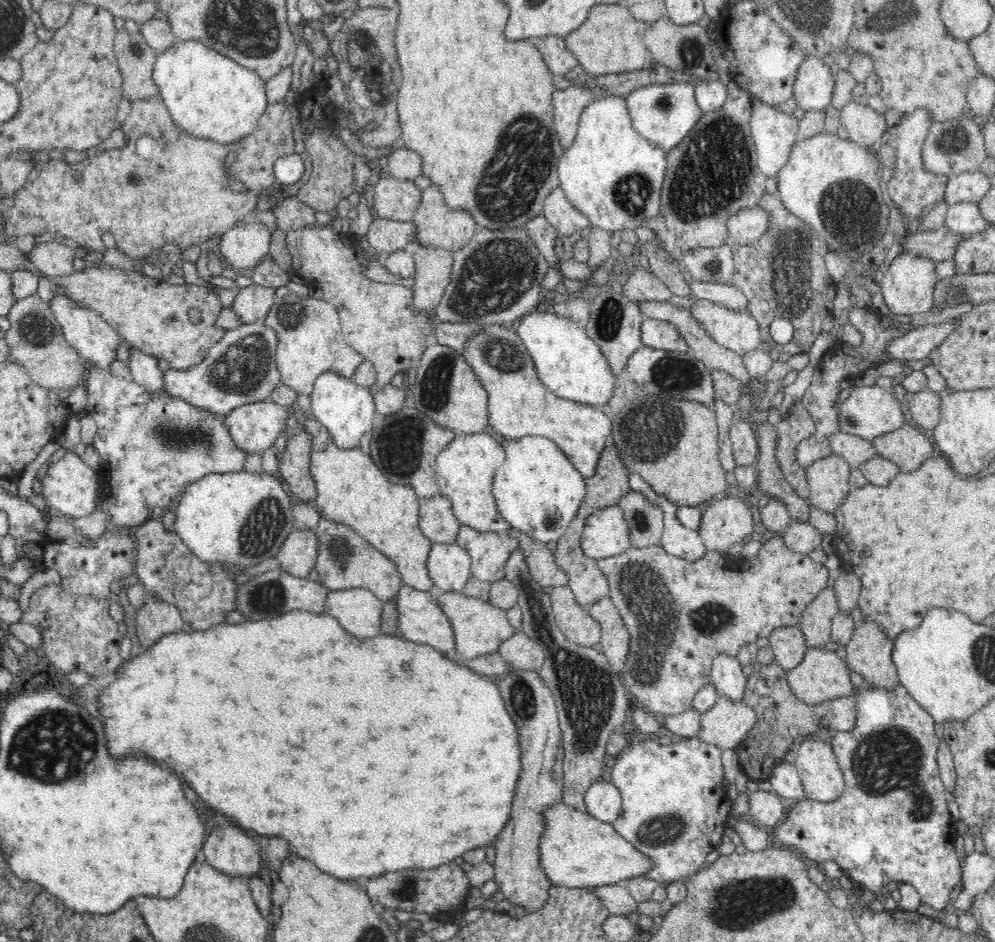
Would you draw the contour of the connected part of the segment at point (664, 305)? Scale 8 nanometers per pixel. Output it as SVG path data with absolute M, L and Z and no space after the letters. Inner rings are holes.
M670 300L668 301L640 301L637 303L639 309L647 314L648 316L652 316L656 319L660 319L663 321L668 321L680 331L680 335L684 337L684 340L688 342L689 353L703 362L707 369L724 371L733 376L735 379L740 380L740 384L742 384L743 388L748 387L748 382L751 382L752 378L749 376L748 369L745 367L743 358L736 354L736 352L724 348L724 346L718 344L708 333L702 328L702 323L698 323L692 315L690 315L690 310L672 305Z

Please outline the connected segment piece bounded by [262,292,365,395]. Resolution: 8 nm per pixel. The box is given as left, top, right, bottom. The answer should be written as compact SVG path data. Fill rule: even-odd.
M290 292L282 300L274 302L262 321L274 329L278 337L276 367L280 371L280 382L298 394L311 395L316 378L324 372L332 371L352 378L356 368L365 360L346 342L339 312L325 299L303 298Z

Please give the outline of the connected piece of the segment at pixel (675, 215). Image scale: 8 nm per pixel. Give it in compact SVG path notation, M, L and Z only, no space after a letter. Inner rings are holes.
M734 79L726 88L728 98L722 108L703 113L683 142L668 152L660 214L644 224L661 240L658 247L663 247L679 265L687 249L716 248L730 241L726 227L728 218L750 206L748 196L752 194L748 194L750 190L744 186L750 186L758 174L757 152L750 131L753 100Z

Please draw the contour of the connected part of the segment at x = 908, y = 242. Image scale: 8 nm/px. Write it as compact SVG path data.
M945 224L931 231L902 234L902 253L930 258L936 262L950 260L962 237L964 236L954 233Z

